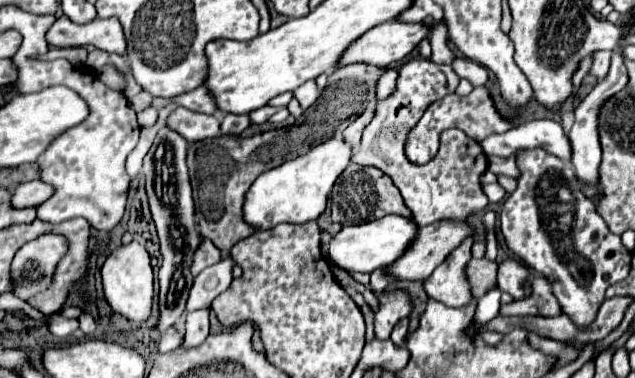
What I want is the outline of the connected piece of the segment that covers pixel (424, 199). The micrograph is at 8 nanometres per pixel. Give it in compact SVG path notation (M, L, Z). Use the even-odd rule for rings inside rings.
M428 58L408 60L400 68L394 96L376 104L376 116L364 128L360 150L352 156L354 164L376 166L394 180L418 226L434 224L444 218L466 220L472 212L478 212L488 204L488 198L480 186L480 176L486 172L488 160L484 158L482 146L460 130L444 130L440 134L440 150L426 166L412 164L404 154L408 132L418 124L426 108L438 98L452 94L458 82L460 78L450 66L438 66Z

